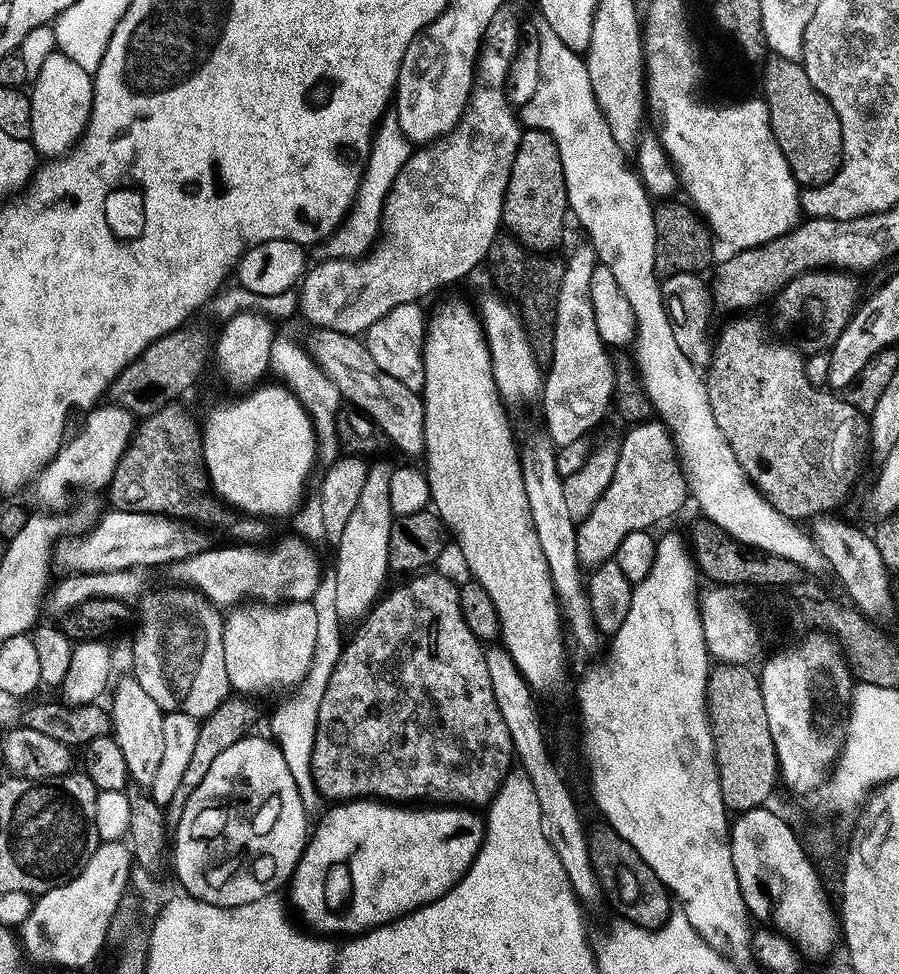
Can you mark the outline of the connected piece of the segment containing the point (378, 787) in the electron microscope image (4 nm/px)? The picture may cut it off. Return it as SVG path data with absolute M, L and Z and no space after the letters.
M436 570L413 575L407 579L410 581L394 589L389 596L388 593L381 595L373 604L371 612L357 627L361 628L353 634L352 641L348 640L341 647L334 674L330 674L330 682L326 686L326 694L322 694L322 706L318 706L318 722L312 751L312 777L317 792L325 801L347 802L371 798L381 802L395 802L400 806L412 806L417 802L435 802L440 806L488 806L501 791L504 777L510 771L508 763L513 763L514 753L510 730L506 730L506 722L502 722L502 710L498 710L498 702L494 702L494 686L490 686L490 670L486 670L484 657L486 648L466 624L462 606L459 605L460 589L457 582L447 580L432 571Z

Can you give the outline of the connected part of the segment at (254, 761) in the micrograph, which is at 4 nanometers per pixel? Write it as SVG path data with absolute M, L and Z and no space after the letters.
M249 734L214 758L206 778L202 778L198 790L190 794L182 818L175 821L176 876L184 883L183 891L202 902L223 908L249 904L263 896L273 895L280 890L276 888L289 883L300 855L304 853L309 832L310 813L304 809L302 794L298 794L294 774L290 774L282 750L271 738L263 740Z

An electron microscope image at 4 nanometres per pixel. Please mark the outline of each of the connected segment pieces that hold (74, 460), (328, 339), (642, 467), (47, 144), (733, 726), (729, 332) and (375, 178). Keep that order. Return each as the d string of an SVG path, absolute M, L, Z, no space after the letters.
M111 402L101 403L87 413L84 425L76 437L65 439L58 454L36 475L30 492L36 495L39 506L44 510L59 509L60 503L67 498L68 492L75 488L103 489L111 480L112 474L122 454L128 449L134 431L134 417L125 408Z
M321 329L315 333L314 357L321 370L334 382L341 399L351 407L371 417L385 439L408 456L423 455L425 447L425 410L423 397L390 374L380 370L359 337L346 336L340 331Z
M658 420L637 423L619 441L619 456L610 484L596 502L589 516L577 525L577 558L583 569L591 570L615 557L617 548L627 534L643 532L654 528L658 522L674 515L688 502L690 489L687 476L680 465L679 453L672 440L671 433Z
M59 50L52 52L42 62L42 70L31 81L30 95L32 98L32 138L31 142L37 153L44 158L59 158L71 149L84 134L88 127L88 119L92 116L92 82L93 73L82 70L73 60L66 58Z
M717 663L708 673L708 719L712 726L712 745L716 751L716 769L720 779L720 793L725 809L729 813L739 814L755 808L765 807L769 803L780 775L780 763L776 760L774 742L770 726L766 722L766 706L762 706L760 677L751 667L743 664Z
M752 314L739 318L741 320L732 320L721 330L706 368L714 422L718 422L718 430L726 434L734 458L738 458L750 482L778 514L804 522L804 519L831 513L831 508L838 507L847 498L860 476L864 459L869 459L869 421L865 413L850 406L848 400L810 382L804 369L805 357L797 345L796 349L792 344L771 340L763 322L755 320Z
M385 115L377 127L376 135L372 137L372 149L364 168L364 177L360 179L360 189L356 191L356 201L344 217L344 223L327 240L315 245L314 256L316 252L317 261L354 260L372 251L382 232L384 203L409 155L410 145L402 134L402 126L398 126L395 115Z

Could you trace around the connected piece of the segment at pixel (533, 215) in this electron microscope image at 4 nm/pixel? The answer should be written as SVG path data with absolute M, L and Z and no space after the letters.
M524 128L502 202L503 227L531 252L552 254L564 236L564 215L569 212L562 158L554 138L537 128Z

